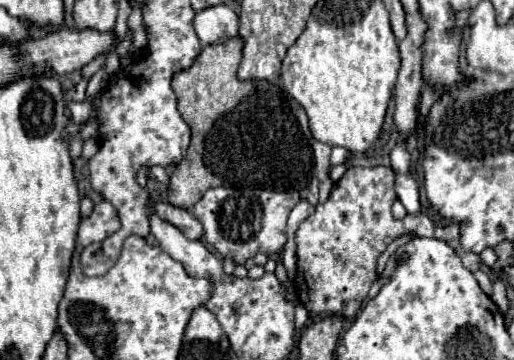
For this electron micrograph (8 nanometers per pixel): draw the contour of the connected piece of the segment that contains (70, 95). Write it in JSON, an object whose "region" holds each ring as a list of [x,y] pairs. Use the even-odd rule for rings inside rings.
{"region":[[[82,78],[80,83],[76,85],[73,90],[64,91],[64,100],[66,102],[81,102],[85,101],[86,99],[86,88],[88,85],[89,80],[86,78]]]}

